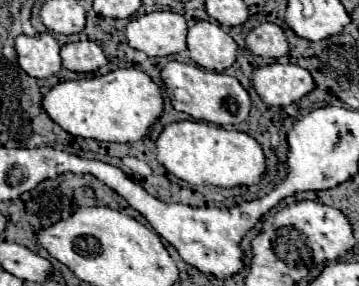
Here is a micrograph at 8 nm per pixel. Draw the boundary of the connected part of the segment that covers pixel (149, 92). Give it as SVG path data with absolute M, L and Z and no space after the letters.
M122 68L122 70L112 70L102 76L92 76L92 78L82 78L82 80L68 80L56 84L42 100L44 110L48 116L62 126L66 132L72 136L82 136L82 138L94 138L94 140L104 140L104 142L136 142L142 140L144 136L150 134L154 122L162 116L164 112L164 100L162 100L162 90L152 78L136 68Z

